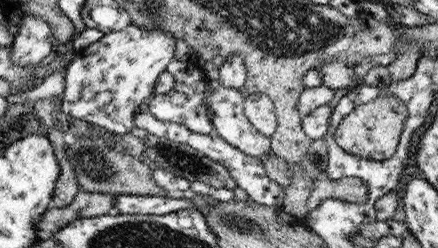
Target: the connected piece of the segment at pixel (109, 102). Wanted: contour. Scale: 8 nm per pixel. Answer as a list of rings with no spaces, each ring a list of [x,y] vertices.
[[[134,24],[119,32],[104,34],[97,42],[80,49],[68,64],[65,75],[65,92],[61,109],[73,118],[93,123],[103,130],[125,135],[136,130],[136,108],[144,98],[151,96],[159,84],[157,78],[172,63],[176,53],[177,38],[161,30],[145,30]]]

